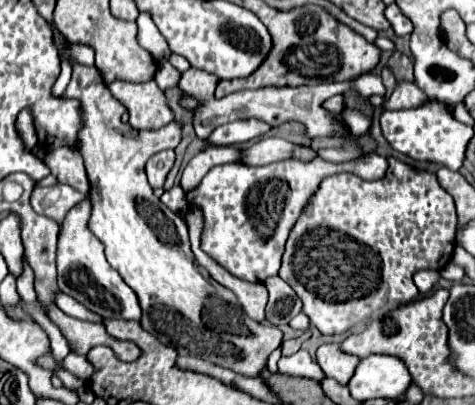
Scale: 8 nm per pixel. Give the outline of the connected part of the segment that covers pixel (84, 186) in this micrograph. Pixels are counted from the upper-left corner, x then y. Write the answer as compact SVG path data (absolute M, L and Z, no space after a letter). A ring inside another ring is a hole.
M58 148L46 154L44 158L50 174L56 176L58 182L70 184L82 194L90 194L90 180L86 176L82 160L78 160L78 148ZM50 158L50 160L48 160Z

